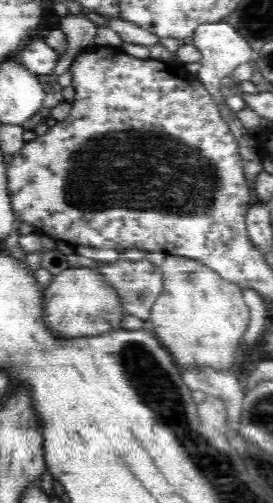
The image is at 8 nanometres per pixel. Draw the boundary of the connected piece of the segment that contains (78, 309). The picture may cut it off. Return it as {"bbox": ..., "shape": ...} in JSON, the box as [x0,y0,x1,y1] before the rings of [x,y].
{"bbox":[43,267,127,338],"shape":[[[69,267],[58,275],[46,280],[43,294],[43,311],[47,318],[47,327],[53,334],[67,338],[96,337],[121,328],[127,311],[121,303],[119,293],[105,281],[99,269],[89,267]]]}

